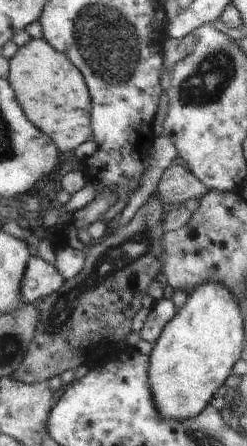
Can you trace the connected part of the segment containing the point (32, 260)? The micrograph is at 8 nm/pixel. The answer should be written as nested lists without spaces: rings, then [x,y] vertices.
[[[30,256],[20,282],[21,301],[37,303],[48,294],[58,291],[65,279],[54,265],[39,256]]]

